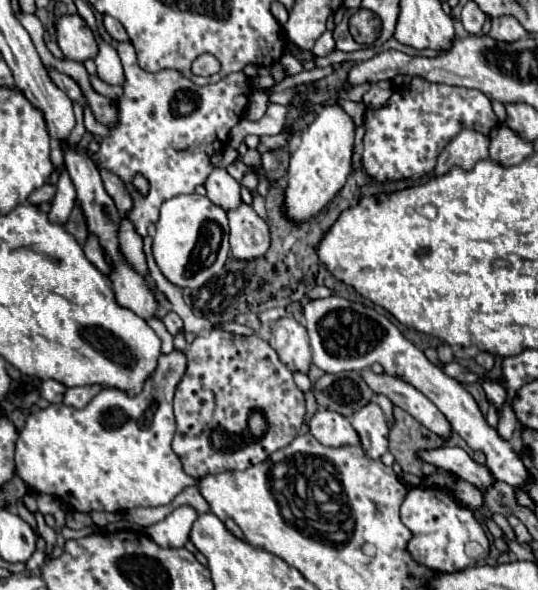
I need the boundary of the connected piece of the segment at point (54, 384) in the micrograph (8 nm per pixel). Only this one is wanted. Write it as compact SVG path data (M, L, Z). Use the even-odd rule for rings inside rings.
M47 379L41 383L41 397L45 397L49 403L61 403L65 391L67 391L67 387L59 381Z

